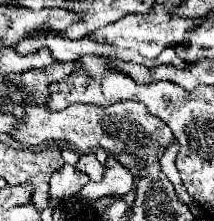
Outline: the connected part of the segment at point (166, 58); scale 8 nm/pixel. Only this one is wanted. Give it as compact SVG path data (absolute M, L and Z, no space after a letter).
M174 47L162 51L156 59L144 59L142 63L148 65L148 67L154 67L154 65L174 65L174 67L178 67L178 69L188 69L188 67L190 67L184 59L180 59L180 57L176 55Z

